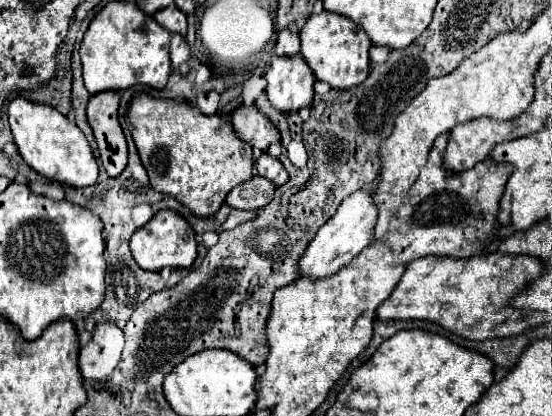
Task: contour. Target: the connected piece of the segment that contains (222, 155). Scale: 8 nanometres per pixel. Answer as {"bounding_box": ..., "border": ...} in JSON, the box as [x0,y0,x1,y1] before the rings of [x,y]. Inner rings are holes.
{"bounding_box":[128,92,254,216],"border":[[[140,92],[130,104],[128,120],[134,126],[132,138],[152,188],[174,196],[196,216],[218,212],[226,194],[254,176],[250,144],[240,140],[232,124],[218,114],[206,116],[188,102],[152,98]]]}

